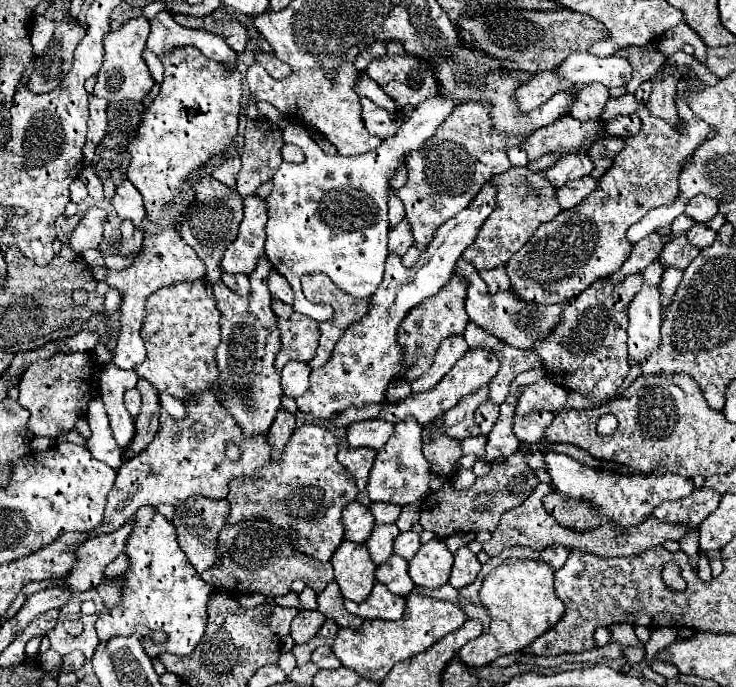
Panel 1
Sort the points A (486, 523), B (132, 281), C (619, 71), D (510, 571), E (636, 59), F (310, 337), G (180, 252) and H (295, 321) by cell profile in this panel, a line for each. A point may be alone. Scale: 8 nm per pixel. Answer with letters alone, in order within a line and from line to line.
A
B G
C
D
E
F H

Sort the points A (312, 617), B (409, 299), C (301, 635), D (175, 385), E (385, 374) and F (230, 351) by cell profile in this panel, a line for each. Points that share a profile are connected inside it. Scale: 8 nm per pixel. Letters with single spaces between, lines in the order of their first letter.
A C
B E
D
F

